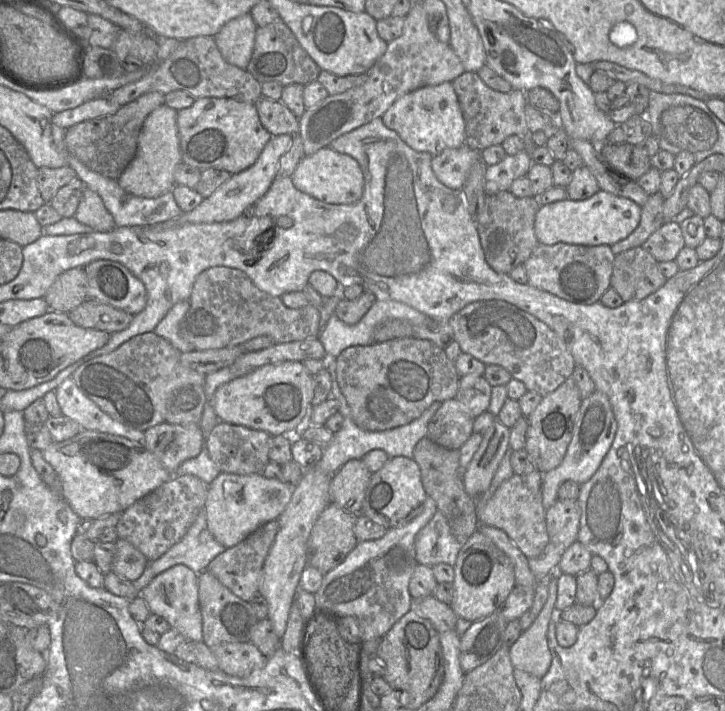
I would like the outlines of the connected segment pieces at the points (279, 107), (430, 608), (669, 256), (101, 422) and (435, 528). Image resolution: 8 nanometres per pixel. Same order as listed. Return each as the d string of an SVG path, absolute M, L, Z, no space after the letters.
M262 97L256 103L258 116L263 127L272 135L297 135L299 118L295 116L280 100Z
M434 595L412 598L412 609L429 620L439 633L455 630L457 615L449 604L439 601Z
M666 221L641 245L657 262L675 260L685 246L681 226L674 221Z
M71 377L55 390L55 394L62 415L77 422L83 430L110 433L143 443L144 432L113 420L77 387Z
M437 510L433 518L416 535L416 561L430 567L440 563L453 566L461 547L462 543L452 534L444 514Z

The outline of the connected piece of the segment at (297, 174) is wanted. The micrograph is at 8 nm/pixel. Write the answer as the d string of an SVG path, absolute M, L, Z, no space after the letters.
M324 147L310 156L304 156L291 175L299 191L329 204L352 204L360 200L364 190L363 173L358 162L349 155Z

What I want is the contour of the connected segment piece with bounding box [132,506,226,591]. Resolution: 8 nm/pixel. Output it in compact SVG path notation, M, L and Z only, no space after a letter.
M204 506L183 538L158 559L149 562L143 574L132 582L133 586L137 591L141 591L158 574L178 564L185 565L199 574L225 550L207 528Z

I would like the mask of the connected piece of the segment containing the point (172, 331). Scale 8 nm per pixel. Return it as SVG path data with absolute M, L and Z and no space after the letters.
M189 300L176 303L153 331L155 334L168 340L182 353L195 350L193 346L180 335L180 323L189 310L189 307Z

